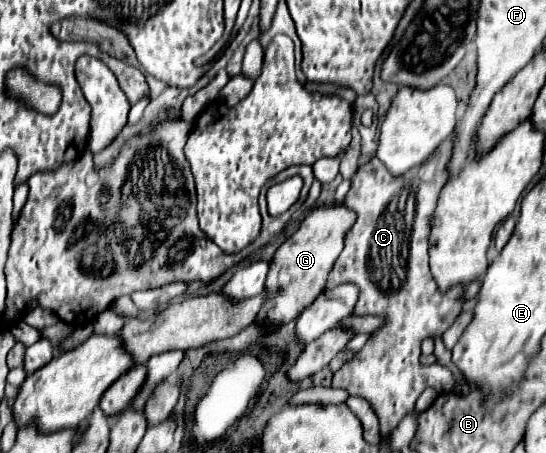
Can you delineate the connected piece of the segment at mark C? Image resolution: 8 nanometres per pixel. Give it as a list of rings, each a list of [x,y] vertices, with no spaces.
[[[448,136],[446,142],[442,142],[438,146],[438,150],[428,160],[410,168],[410,172],[404,172],[402,176],[390,174],[388,168],[378,158],[372,158],[370,162],[366,162],[364,166],[358,168],[356,176],[352,178],[352,188],[344,200],[346,208],[350,208],[358,214],[358,220],[352,226],[352,230],[346,234],[344,250],[338,256],[334,268],[328,276],[326,288],[334,288],[344,282],[358,284],[360,298],[358,298],[354,314],[356,316],[378,314],[378,316],[386,318],[386,324],[384,324],[384,328],[380,328],[378,332],[372,334],[372,338],[366,342],[366,346],[360,352],[356,352],[356,356],[354,356],[354,360],[350,360],[350,364],[344,364],[338,372],[334,372],[332,388],[344,388],[350,396],[360,396],[360,398],[368,400],[380,420],[380,436],[394,430],[398,420],[402,420],[402,416],[406,416],[406,412],[414,410],[418,396],[426,388],[434,388],[436,392],[450,392],[454,388],[454,376],[447,367],[440,364],[437,365],[437,368],[436,366],[422,366],[418,360],[420,358],[420,342],[424,338],[444,334],[454,324],[454,320],[462,312],[462,298],[466,292],[466,284],[456,284],[448,292],[440,292],[432,274],[430,274],[430,266],[428,266],[430,216],[434,212],[434,200],[438,198],[438,192],[442,190],[442,186],[446,184],[446,180],[450,176],[448,164],[450,164],[452,148],[454,148],[452,136]]]

